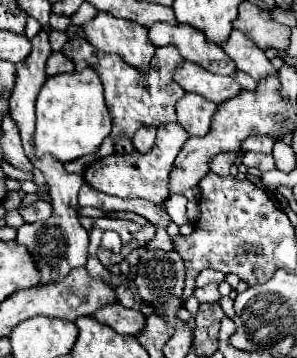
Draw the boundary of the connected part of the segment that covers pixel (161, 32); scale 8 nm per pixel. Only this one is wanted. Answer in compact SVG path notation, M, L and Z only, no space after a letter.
M158 22L156 26L150 28L150 40L156 46L174 44L180 50L184 60L194 62L214 74L232 76L236 72L232 58L228 58L228 54L224 54L224 50L220 50L218 44L208 42L202 30L194 30L188 24L170 26L170 24Z

